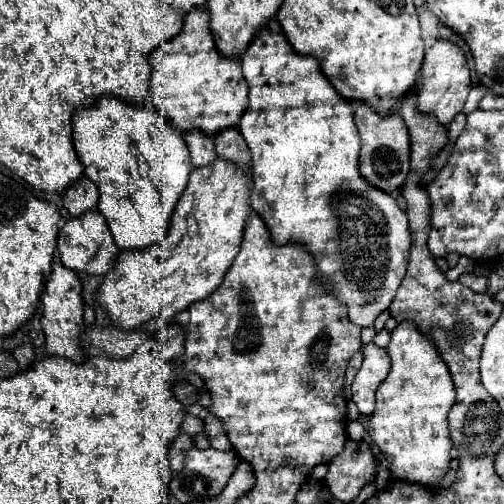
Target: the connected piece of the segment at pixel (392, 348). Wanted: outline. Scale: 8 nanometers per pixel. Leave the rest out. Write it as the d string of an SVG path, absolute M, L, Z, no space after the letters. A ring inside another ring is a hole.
M410 320L398 322L386 350L392 358L392 370L376 390L376 410L368 422L368 432L374 444L390 456L390 470L396 478L438 488L438 482L452 460L446 416L456 400L454 382L446 362L438 356L438 348L434 348L430 334L424 334Z

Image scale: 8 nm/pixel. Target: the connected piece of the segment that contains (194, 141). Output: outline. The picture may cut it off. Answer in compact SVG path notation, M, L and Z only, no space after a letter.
M190 130L184 134L184 140L186 140L188 150L192 154L194 166L210 166L212 164L214 156L216 156L212 136L204 134L202 130Z

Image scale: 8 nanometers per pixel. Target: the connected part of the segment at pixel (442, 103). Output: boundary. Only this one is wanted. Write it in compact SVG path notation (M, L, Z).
M436 40L430 50L426 50L424 64L422 64L422 74L418 78L418 110L434 114L438 122L444 126L450 124L450 120L462 112L466 96L470 92L472 80L470 80L470 70L466 68L466 54L460 50L450 40Z

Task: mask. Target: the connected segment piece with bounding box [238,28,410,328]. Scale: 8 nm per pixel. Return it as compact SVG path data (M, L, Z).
M266 28L258 30L256 38L250 42L250 46L246 48L246 52L242 54L242 74L248 82L250 94L248 94L248 110L242 116L238 128L252 152L252 196L250 196L250 206L264 218L270 236L276 244L286 244L286 242L300 242L306 244L308 250L312 252L316 264L318 264L318 274L332 286L332 294L338 296L346 306L348 306L348 316L354 324L358 326L372 326L376 316L386 310L406 274L406 264L408 264L408 250L410 250L410 230L408 230L408 218L406 212L398 208L396 200L392 198L392 194L388 192L378 192L378 188L370 188L370 184L366 184L366 180L362 180L362 174L358 172L358 152L360 152L360 140L358 140L358 130L354 124L354 108L352 102L342 98L334 86L328 82L328 78L324 76L324 72L320 70L318 60L310 58L310 56L298 56L298 52L294 52L294 48L290 48L288 40L284 38L284 34L280 32L270 32Z

